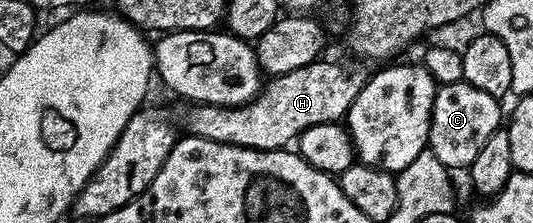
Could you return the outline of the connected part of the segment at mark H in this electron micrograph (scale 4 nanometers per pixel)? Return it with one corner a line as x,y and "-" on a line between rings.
318,58
312,60
307,66
299,66
299,70
291,70
282,76
275,76
264,81
263,87
252,100
246,104
235,106
219,106
218,104
194,103
193,108
185,116
184,131
191,136
207,138
211,142
223,142
231,146
243,146
254,148
264,152
275,152
290,147
300,136
303,130
320,124
336,124
344,121
349,114
351,102
359,94
359,90
365,84
366,73
348,72
341,64
333,60

